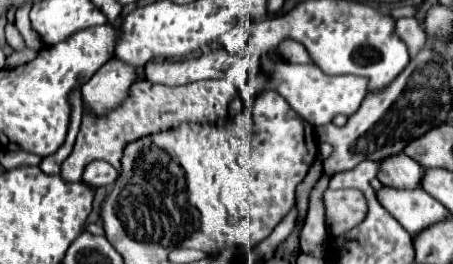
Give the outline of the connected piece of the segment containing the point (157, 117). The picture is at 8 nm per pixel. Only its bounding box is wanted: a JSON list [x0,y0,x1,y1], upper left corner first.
[60,79,228,183]

